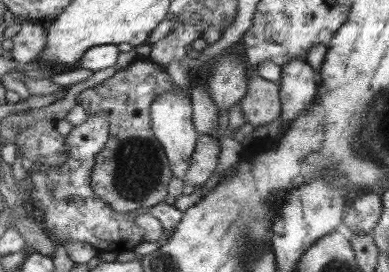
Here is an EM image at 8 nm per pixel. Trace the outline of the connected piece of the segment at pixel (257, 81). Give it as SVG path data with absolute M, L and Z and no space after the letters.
M258 74L249 77L249 88L239 103L244 119L254 127L267 125L281 116L281 87Z

